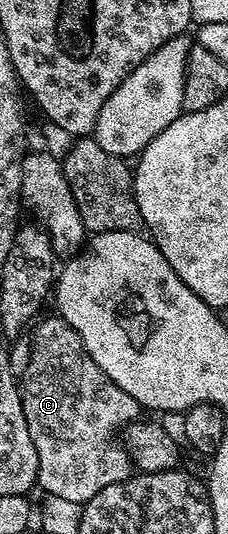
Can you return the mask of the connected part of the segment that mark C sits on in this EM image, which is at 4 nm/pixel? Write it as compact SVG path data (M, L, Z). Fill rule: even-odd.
M51 315L31 330L32 354L29 366L22 380L22 407L26 415L26 427L30 427L30 439L34 439L34 451L38 451L39 488L49 497L59 495L61 499L71 499L73 503L83 505L94 499L98 491L114 483L122 483L133 476L134 466L127 448L115 441L116 432L123 430L141 416L142 407L118 383L114 383L90 359L78 331L70 327L58 315Z

